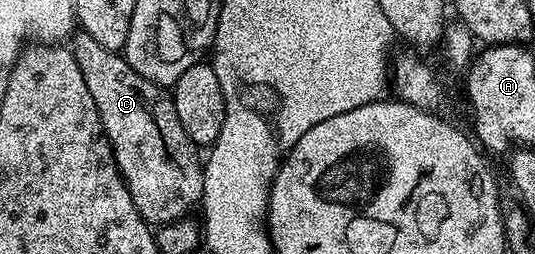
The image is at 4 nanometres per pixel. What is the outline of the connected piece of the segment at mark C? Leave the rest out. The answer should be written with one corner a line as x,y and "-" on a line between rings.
78,31
73,34
73,41
72,52
76,67
80,67
80,75
84,75
84,83
92,95
92,103
96,103
102,130
112,147
114,161
128,187
128,195
132,195
132,203
136,203
136,211
140,211
142,218
154,227
187,216
191,212
190,208
193,205
195,208
202,200
204,161
200,156
199,146
188,139
184,127
180,127
180,115
176,115
173,96
163,86
144,79
144,75
136,72
121,52
100,47
100,43
92,39
92,35

